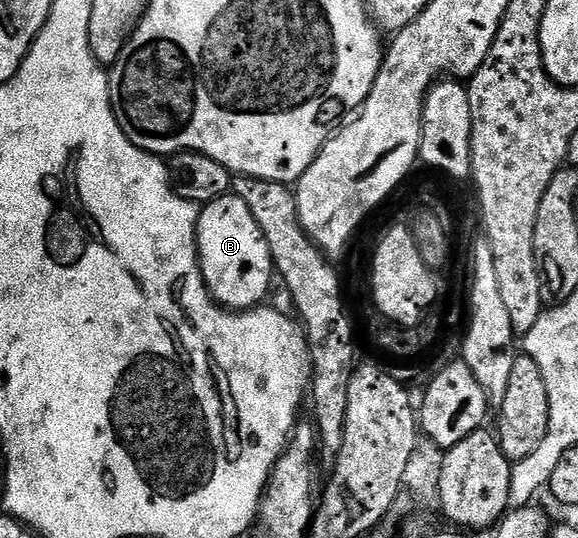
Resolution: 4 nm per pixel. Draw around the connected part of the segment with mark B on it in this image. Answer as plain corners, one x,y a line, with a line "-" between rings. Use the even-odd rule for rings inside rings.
232,192
204,203
197,215
197,258
213,301
226,310
252,310
270,297
275,282
267,240
251,216
251,208

